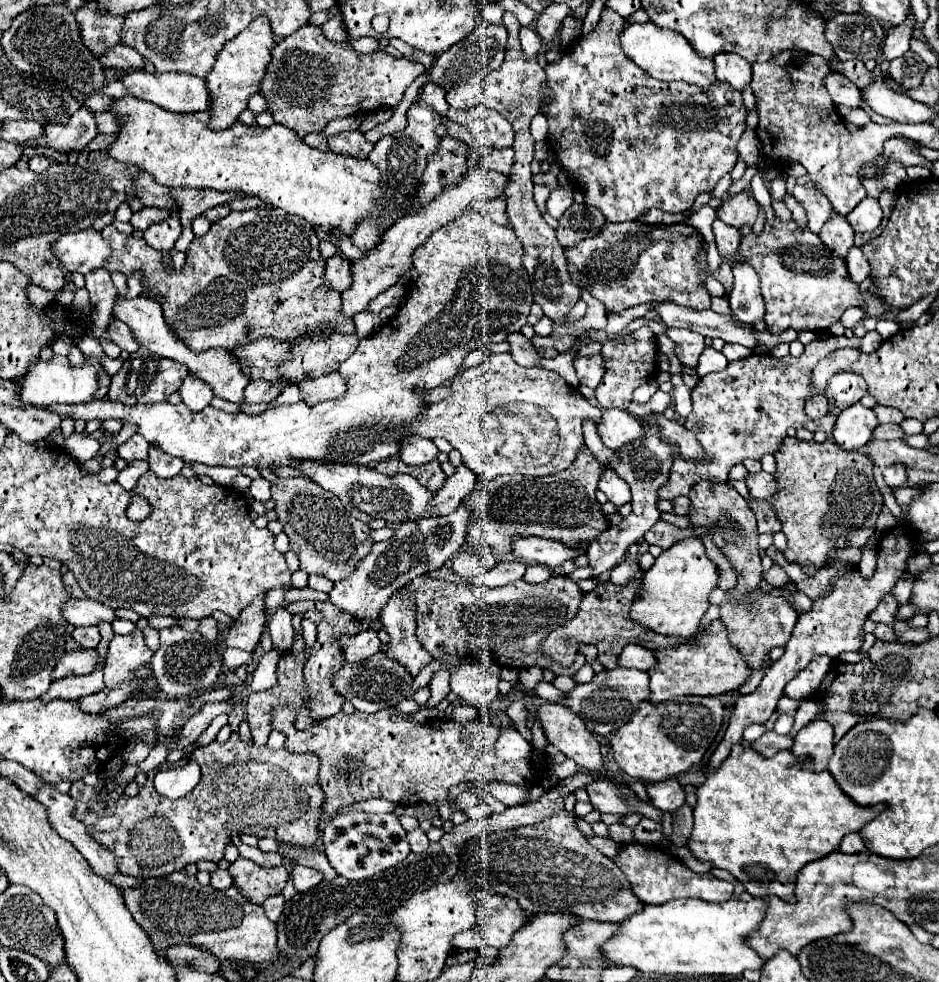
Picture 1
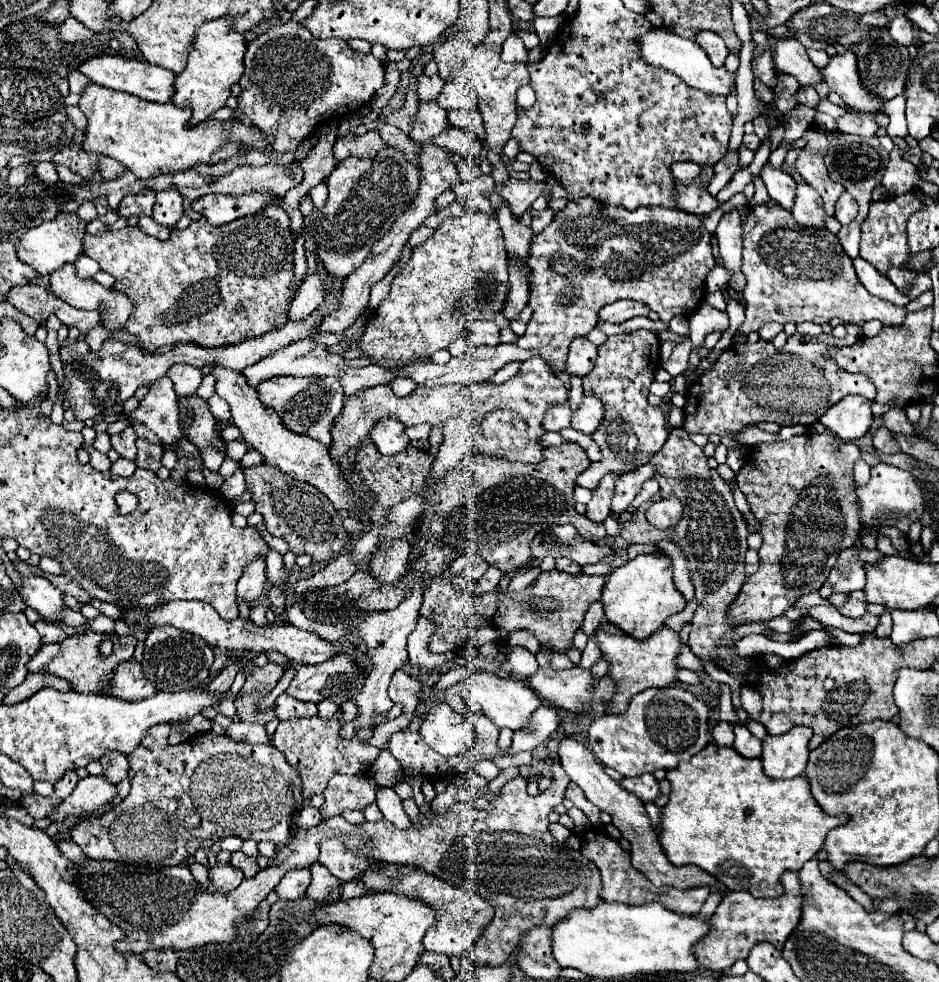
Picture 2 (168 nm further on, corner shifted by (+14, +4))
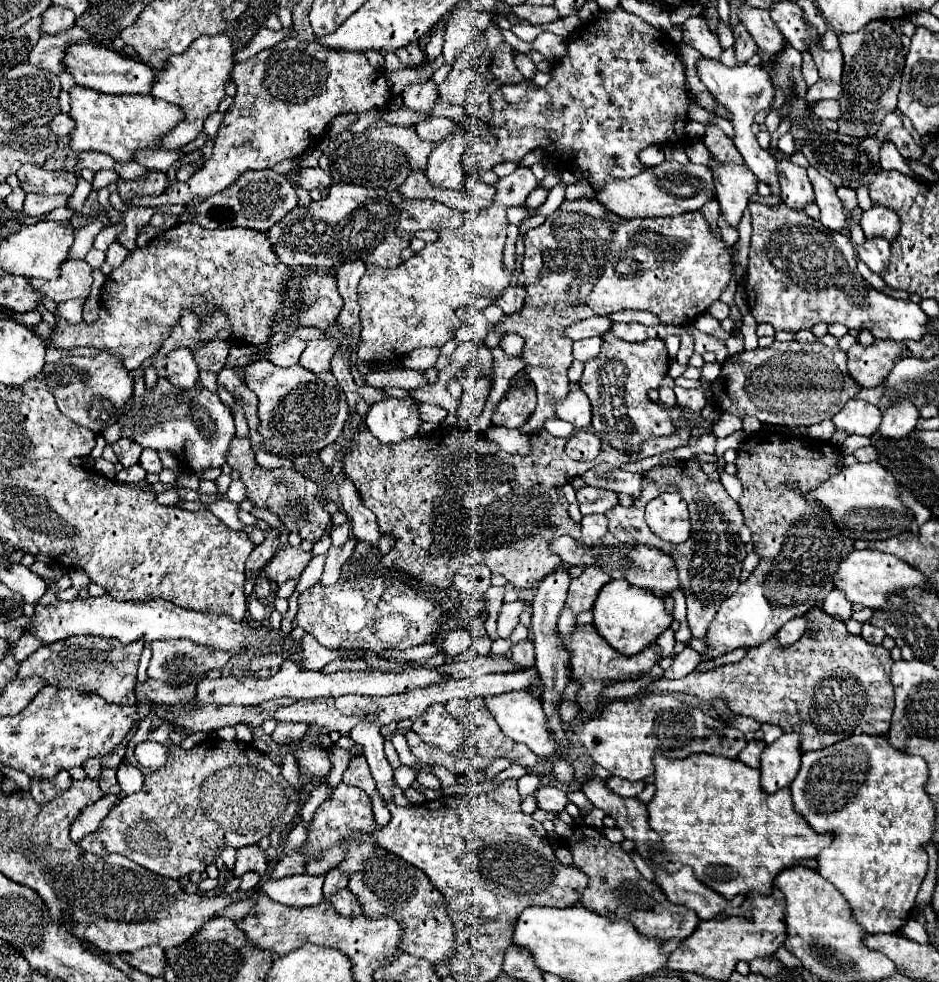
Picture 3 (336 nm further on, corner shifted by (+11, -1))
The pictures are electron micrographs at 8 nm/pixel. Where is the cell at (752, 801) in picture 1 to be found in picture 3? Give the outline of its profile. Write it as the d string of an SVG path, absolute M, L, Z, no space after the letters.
M655 755L655 787L657 793L647 805L649 825L659 833L663 849L663 865L669 871L677 871L683 865L691 865L695 877L721 893L725 899L745 893L773 893L773 881L777 873L799 865L803 859L815 859L831 841L833 833L819 833L805 825L805 819L793 809L789 787L769 795L761 789L759 769L745 767L739 759L713 757L713 755L689 755L687 759L667 761L663 755Z

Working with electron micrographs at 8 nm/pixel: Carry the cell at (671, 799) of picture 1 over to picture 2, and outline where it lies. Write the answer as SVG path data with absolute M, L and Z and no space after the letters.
M642 774L636 778L622 778L620 786L626 788L628 792L636 794L642 802L654 802L654 798L660 794L658 782L652 774Z

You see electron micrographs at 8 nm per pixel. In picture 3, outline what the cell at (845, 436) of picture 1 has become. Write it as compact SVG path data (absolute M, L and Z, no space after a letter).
M851 399L835 417L833 423L837 429L845 431L847 435L867 435L871 437L879 423L881 423L881 411L879 407L863 401L863 399Z

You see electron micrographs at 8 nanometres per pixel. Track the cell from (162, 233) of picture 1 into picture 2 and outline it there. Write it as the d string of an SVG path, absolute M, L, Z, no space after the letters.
M166 188L162 192L156 194L156 204L154 204L154 212L152 218L166 226L166 228L174 228L174 224L182 218L184 208L182 208L182 196L176 192L176 188Z

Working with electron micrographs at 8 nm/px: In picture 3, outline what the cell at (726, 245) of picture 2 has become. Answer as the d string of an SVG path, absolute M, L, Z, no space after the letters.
M715 161L709 163L709 169L715 177L717 201L721 205L721 213L725 221L737 229L743 211L747 209L747 199L757 191L757 177L745 165L725 163L719 165Z

